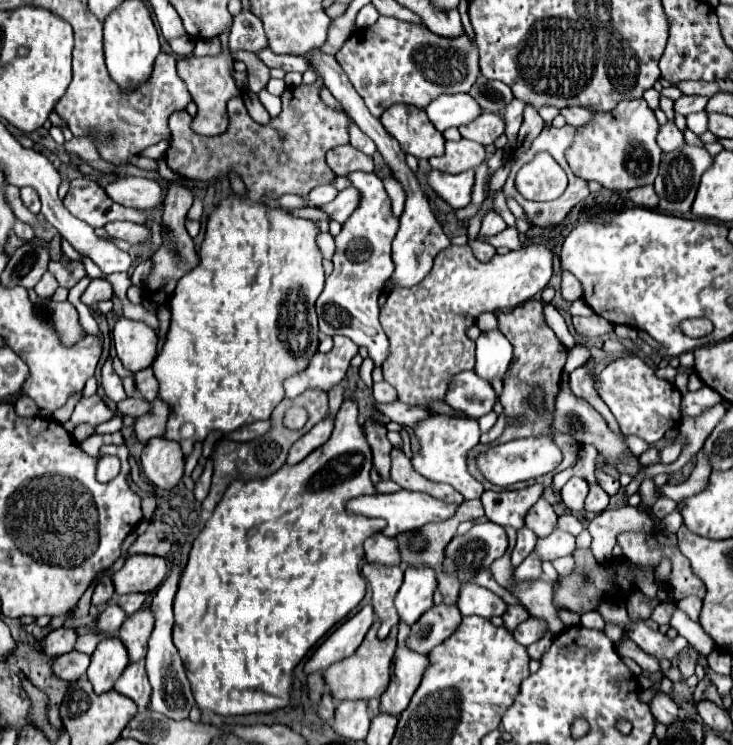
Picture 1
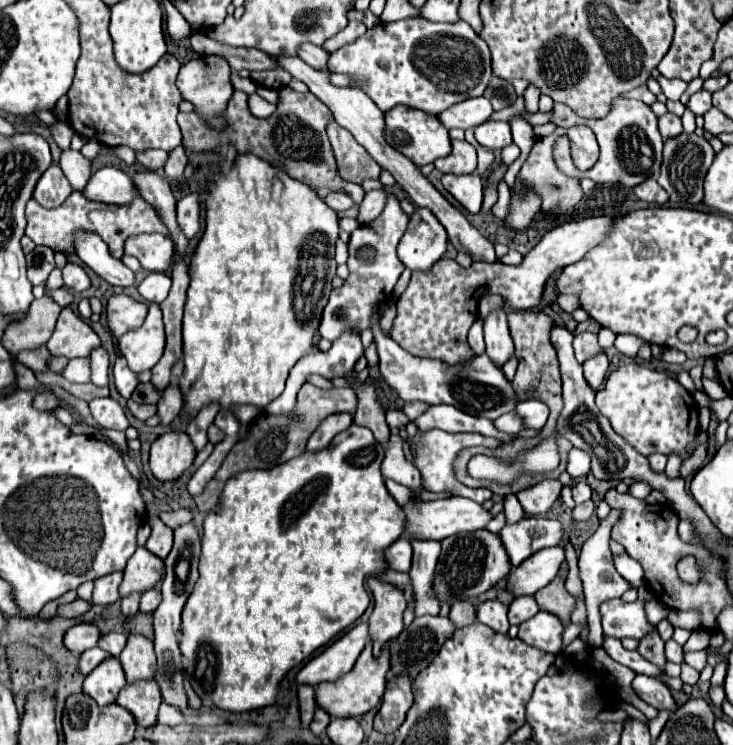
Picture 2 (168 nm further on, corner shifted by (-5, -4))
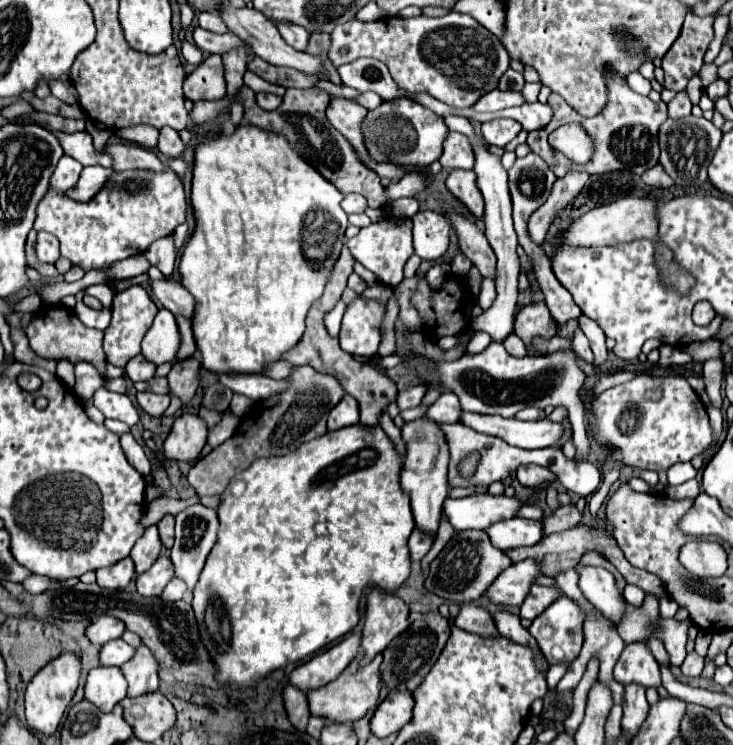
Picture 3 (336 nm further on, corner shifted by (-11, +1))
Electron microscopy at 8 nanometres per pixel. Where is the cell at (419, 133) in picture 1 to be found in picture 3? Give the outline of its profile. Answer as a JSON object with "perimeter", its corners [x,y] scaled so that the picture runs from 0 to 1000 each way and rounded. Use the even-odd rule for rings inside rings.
{"perimeter":[[[542,132],[523,137],[517,145],[495,158],[495,191],[506,212],[514,217],[536,217],[550,223],[583,226],[602,209],[604,188],[610,185],[610,169],[602,156],[563,137],[561,132]]]}

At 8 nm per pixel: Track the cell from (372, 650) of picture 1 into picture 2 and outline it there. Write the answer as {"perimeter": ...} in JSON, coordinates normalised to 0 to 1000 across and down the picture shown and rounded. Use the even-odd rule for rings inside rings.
{"perimeter":[[[506,860],[498,866],[484,895],[476,903],[471,903],[460,914],[443,914],[432,922],[430,928],[432,944],[443,954],[449,954],[452,962],[487,962],[520,944],[525,930],[525,917],[528,917],[528,901],[531,901],[531,863],[523,868],[523,877],[517,882],[509,882],[506,866],[509,866]]]}

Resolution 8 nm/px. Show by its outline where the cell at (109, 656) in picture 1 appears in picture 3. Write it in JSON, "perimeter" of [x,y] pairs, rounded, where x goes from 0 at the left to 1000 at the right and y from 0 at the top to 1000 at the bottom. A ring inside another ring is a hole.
{"perimeter":[[[127,897],[116,915],[116,937],[138,956],[151,956],[173,932],[173,915],[162,897]]]}

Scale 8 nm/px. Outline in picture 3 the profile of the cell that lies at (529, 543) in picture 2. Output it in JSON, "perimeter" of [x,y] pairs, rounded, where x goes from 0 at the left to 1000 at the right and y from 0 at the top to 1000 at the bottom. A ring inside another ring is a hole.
{"perimeter":[[[697,695],[678,701],[662,711],[670,722],[670,730],[681,738],[697,738],[708,733],[727,733],[741,722],[741,706],[735,698]]]}

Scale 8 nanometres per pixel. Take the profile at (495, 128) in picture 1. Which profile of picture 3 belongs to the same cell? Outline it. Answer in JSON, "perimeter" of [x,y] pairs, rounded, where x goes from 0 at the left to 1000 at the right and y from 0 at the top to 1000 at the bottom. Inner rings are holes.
{"perimeter":[[[675,158],[656,166],[656,180],[664,188],[664,193],[686,199],[692,191],[697,191],[711,177],[711,166],[697,158]]]}

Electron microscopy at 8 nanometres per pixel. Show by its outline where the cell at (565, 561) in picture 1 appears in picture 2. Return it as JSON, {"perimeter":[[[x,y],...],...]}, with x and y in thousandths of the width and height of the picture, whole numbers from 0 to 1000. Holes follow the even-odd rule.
{"perimeter":[[[817,705],[817,710],[795,729],[793,745],[790,745],[790,777],[798,791],[798,809],[801,809],[801,828],[804,828],[804,863],[806,868],[820,868],[823,866],[823,847],[820,847],[820,828],[817,828],[817,812],[825,804],[847,801],[861,785],[842,769],[836,758],[836,745],[831,737],[831,715],[825,705]]]}

